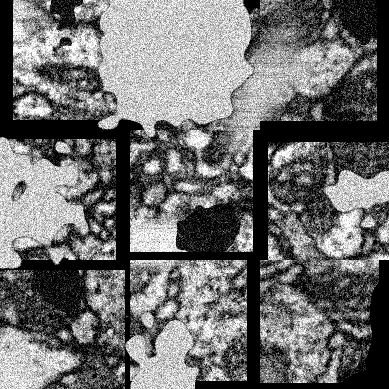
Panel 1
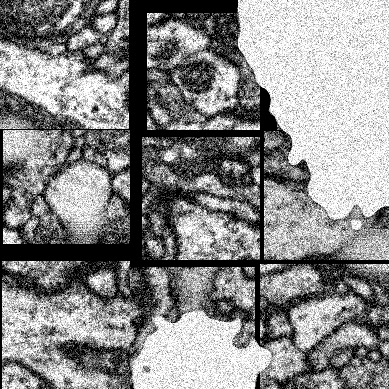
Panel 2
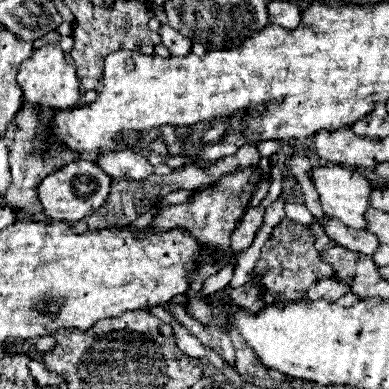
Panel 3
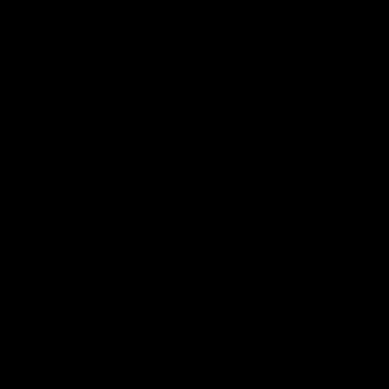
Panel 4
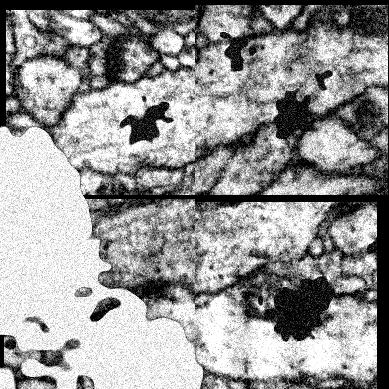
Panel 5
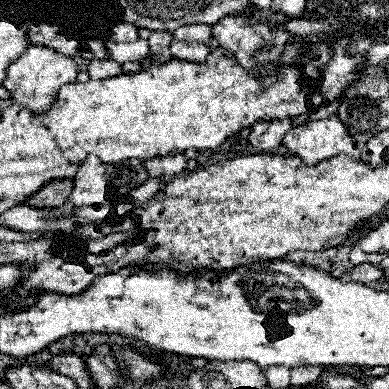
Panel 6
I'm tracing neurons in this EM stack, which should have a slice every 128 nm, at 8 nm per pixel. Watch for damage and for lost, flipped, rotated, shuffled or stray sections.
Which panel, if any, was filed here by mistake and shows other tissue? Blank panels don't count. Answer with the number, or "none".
none

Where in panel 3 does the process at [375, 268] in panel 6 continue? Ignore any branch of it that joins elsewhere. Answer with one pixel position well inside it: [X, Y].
[328, 289]

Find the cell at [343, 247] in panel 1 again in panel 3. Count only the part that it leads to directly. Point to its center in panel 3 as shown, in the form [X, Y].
[74, 192]

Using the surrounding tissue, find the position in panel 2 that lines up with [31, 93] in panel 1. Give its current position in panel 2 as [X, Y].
[19, 363]

